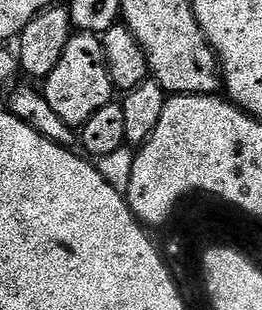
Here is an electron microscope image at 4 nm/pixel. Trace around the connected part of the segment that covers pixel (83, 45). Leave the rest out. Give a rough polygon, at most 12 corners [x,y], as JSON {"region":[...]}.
{"region":[[72,33],[42,83],[72,128],[113,101],[100,35]]}

